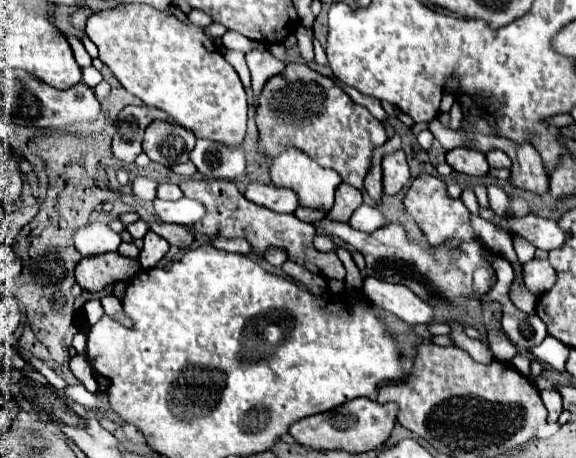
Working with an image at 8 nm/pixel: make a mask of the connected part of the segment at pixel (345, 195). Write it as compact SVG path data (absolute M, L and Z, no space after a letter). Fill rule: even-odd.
M342 182L336 188L336 202L326 216L332 218L332 220L338 220L338 222L348 222L348 218L352 216L352 212L360 204L362 204L362 192L356 190L354 186L348 186L348 184Z

